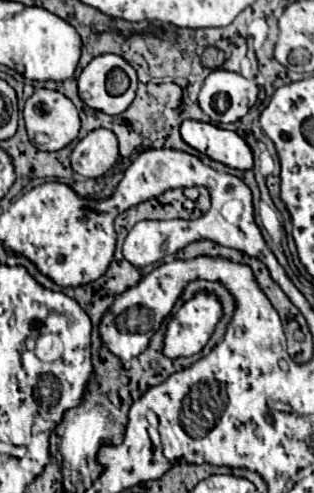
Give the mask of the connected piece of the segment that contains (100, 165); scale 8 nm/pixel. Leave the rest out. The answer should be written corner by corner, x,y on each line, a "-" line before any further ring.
97,128
77,142
71,154
71,168
83,178
95,180
109,172
119,158
117,138
111,130

